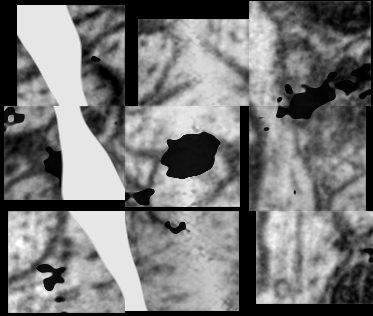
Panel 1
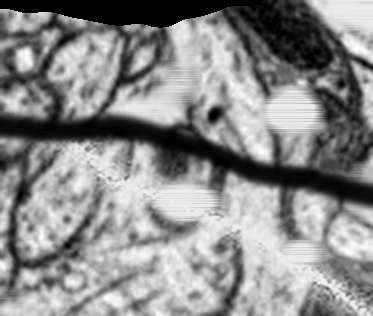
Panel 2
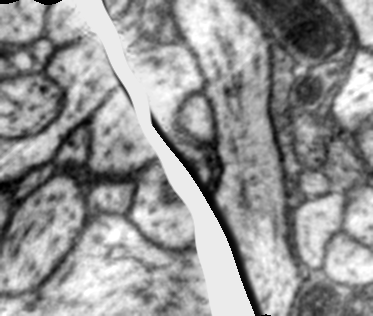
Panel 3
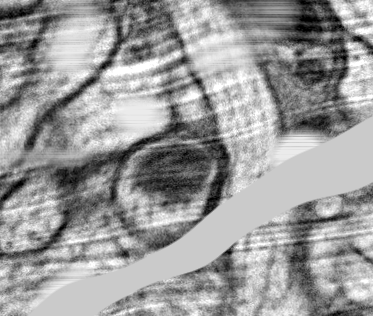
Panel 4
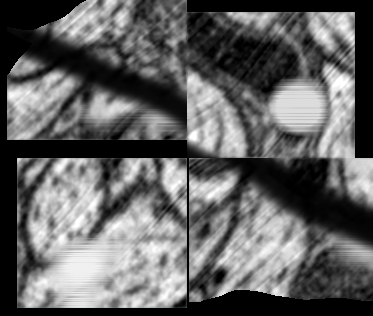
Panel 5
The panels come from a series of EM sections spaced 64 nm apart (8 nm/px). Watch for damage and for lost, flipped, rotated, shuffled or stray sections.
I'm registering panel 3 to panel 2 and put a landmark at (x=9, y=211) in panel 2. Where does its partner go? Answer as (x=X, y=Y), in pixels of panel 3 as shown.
(x=6, y=222)

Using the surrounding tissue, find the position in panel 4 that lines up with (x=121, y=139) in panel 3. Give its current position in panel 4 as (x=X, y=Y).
(x=112, y=121)

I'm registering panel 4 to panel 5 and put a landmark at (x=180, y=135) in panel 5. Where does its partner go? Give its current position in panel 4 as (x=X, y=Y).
(x=144, y=172)

